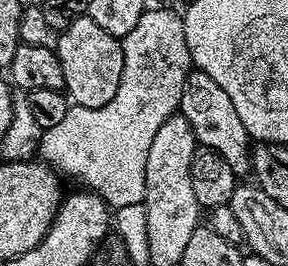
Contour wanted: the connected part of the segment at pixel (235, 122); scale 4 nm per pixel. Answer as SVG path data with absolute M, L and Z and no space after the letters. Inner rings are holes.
M194 68L189 73L183 87L179 113L189 121L194 131L196 144L202 149L210 149L221 153L227 163L231 163L231 171L238 175L250 172L251 138L243 127L243 119L239 119L239 111L235 111L235 103L231 103L227 91L211 79L204 71Z

